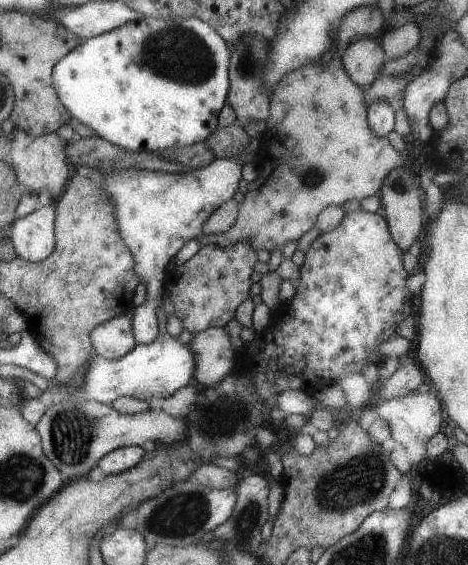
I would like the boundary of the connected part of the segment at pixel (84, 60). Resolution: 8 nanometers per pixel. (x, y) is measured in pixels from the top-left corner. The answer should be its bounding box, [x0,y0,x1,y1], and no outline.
[51,16,228,153]

